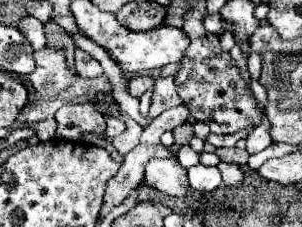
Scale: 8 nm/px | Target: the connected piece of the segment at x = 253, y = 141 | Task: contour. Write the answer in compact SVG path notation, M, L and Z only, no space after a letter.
M260 110L262 112L262 122L252 130L252 134L248 136L248 146L246 146L246 150L250 152L250 154L254 154L254 152L260 152L260 150L264 150L264 148L268 148L270 144L272 144L272 138L270 138L270 120L268 120L268 116L264 114L264 110Z

